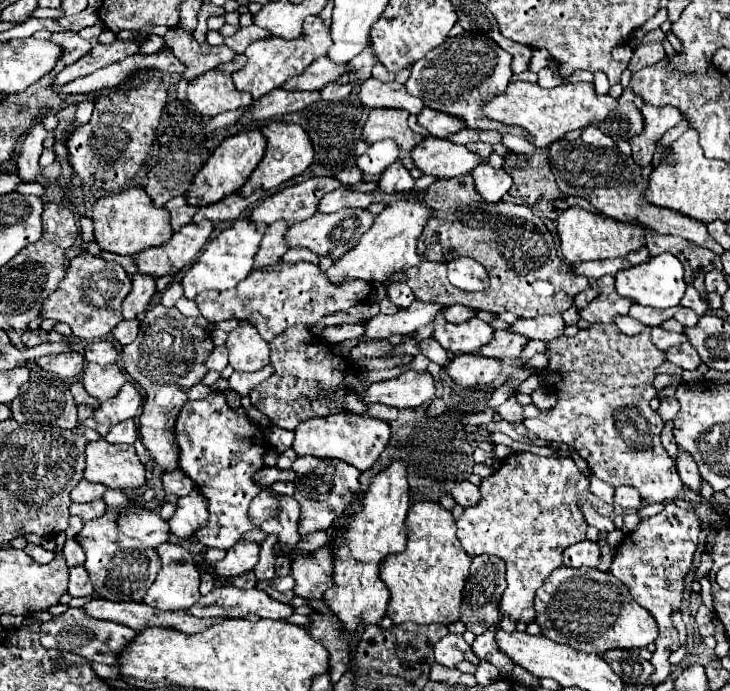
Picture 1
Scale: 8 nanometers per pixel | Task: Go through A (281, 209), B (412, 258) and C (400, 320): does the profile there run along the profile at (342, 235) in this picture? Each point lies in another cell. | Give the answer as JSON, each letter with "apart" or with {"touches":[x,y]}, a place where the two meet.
{"A":{"touches":[303,220]},"B":{"touches":[357,240]},"C":"apart"}

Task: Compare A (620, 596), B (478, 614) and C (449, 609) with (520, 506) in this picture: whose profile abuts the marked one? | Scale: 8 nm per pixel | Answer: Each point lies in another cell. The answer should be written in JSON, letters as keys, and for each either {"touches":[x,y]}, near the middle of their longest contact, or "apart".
{"A":{"touches":[537,590]},"B":{"touches":[504,577]},"C":{"touches":[460,541]}}

